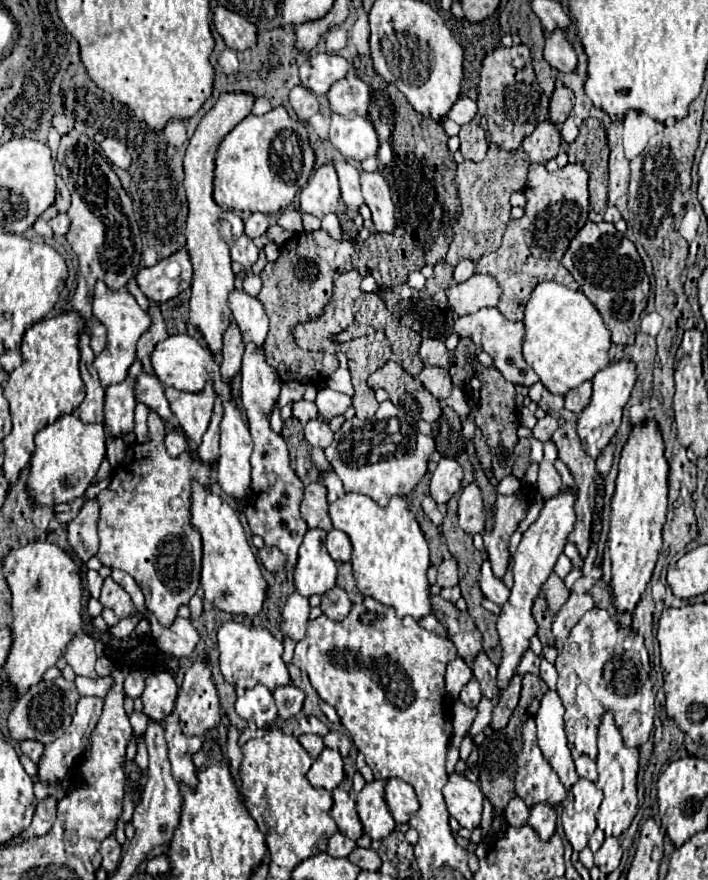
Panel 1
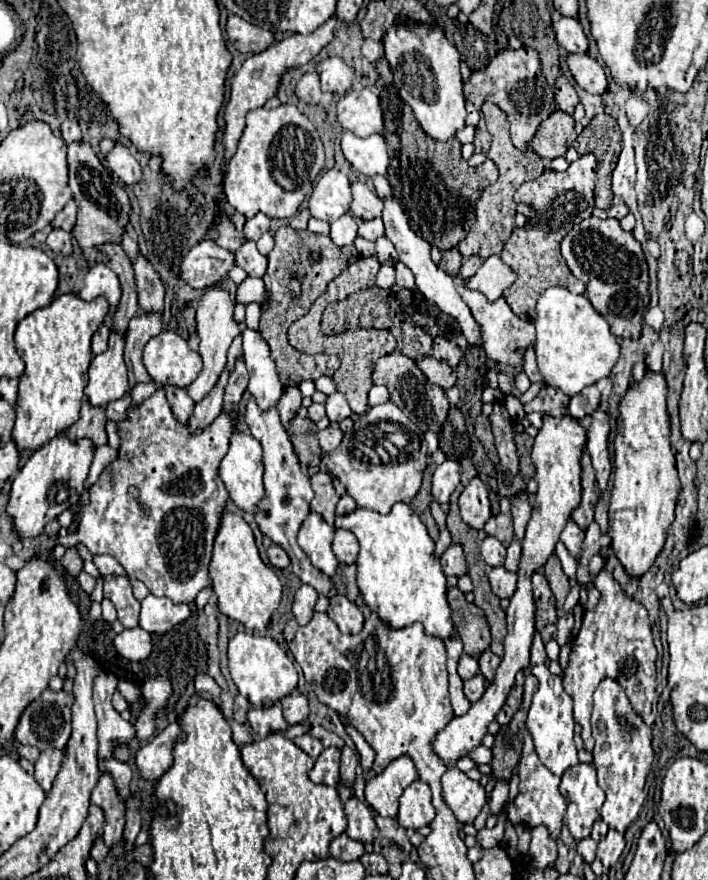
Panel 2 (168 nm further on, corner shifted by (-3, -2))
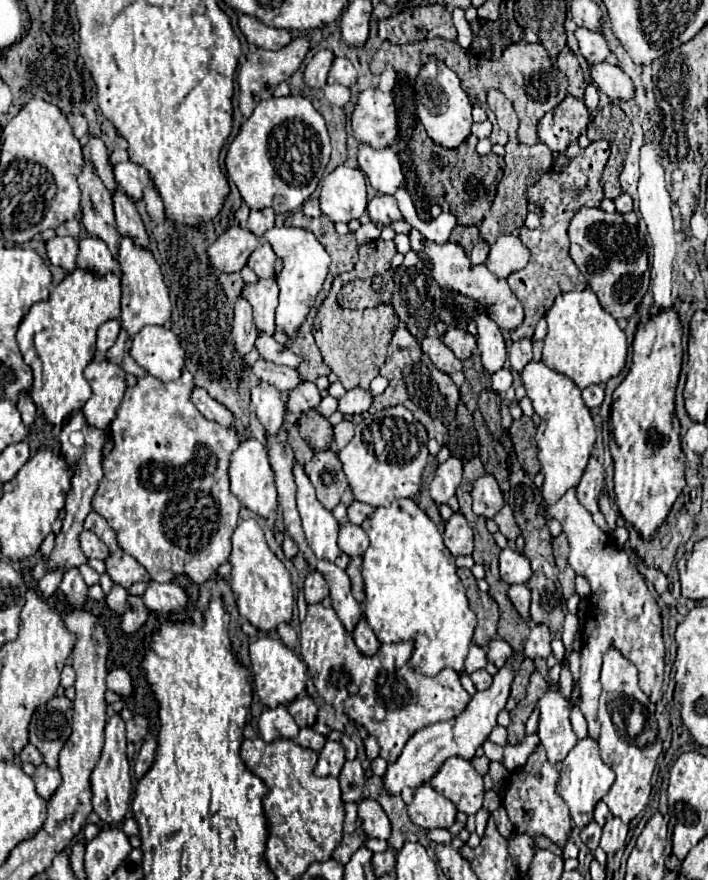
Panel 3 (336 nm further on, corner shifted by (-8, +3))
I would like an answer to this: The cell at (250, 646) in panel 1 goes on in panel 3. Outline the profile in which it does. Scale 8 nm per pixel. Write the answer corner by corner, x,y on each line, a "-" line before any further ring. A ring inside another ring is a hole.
258,638
250,644
250,660
252,660
252,672
254,672
254,686
256,694
268,708
276,708
280,704
288,704
296,700
304,688
306,688
306,664
282,644
278,638

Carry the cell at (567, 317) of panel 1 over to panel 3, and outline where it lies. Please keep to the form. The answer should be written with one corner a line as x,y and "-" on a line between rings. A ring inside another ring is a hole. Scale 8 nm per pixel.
586,288
582,292
558,294
552,308
546,312
548,334
544,338
542,360
560,374
566,374
576,382
578,388
608,382
618,376
626,364
626,334
618,322
608,314
596,294

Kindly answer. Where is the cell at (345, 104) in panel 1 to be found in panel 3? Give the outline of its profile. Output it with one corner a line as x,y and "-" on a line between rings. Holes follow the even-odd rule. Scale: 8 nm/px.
364,90
352,112
352,132
358,142
376,150
394,146
398,136
396,106
390,94
380,90

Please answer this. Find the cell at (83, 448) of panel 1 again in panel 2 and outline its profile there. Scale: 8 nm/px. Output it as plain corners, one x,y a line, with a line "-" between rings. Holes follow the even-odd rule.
61,433
29,457
29,461
13,479
7,505
7,513
13,517
15,529
21,537
37,537
53,517
77,503
79,495
85,491
85,481
93,463
93,455
95,443
91,443
91,439
83,437
71,441
65,433

